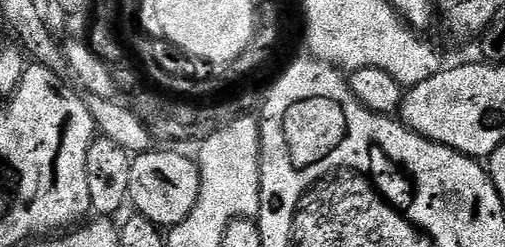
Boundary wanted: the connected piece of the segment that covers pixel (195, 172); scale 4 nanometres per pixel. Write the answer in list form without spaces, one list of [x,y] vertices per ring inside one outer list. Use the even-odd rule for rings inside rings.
[[[151,148],[139,153],[130,167],[130,202],[141,217],[155,222],[160,228],[173,228],[196,208],[202,188],[202,172],[197,161],[186,154],[177,154],[177,149]]]

